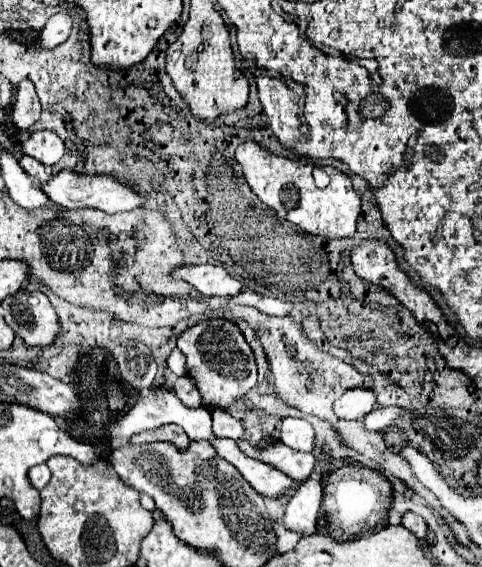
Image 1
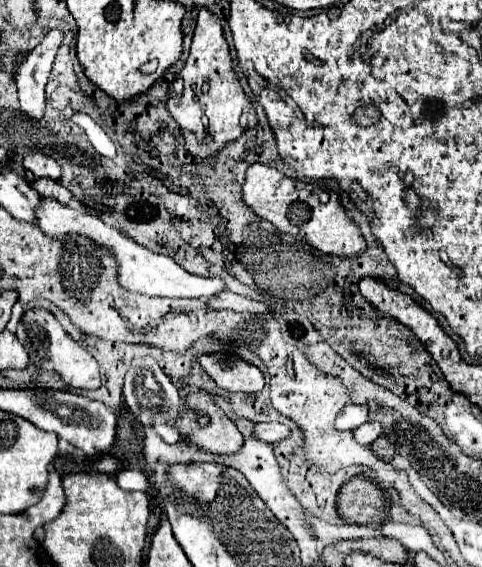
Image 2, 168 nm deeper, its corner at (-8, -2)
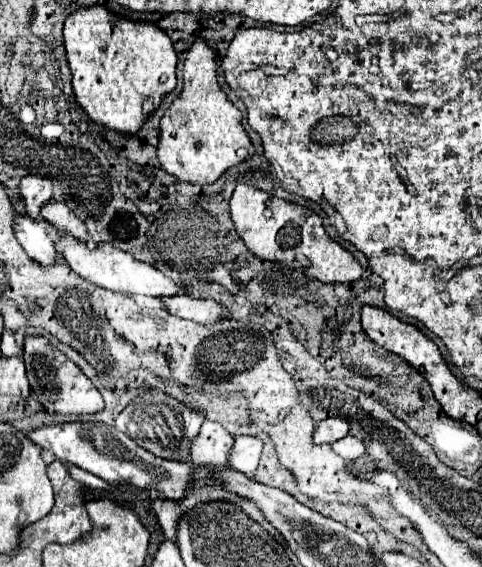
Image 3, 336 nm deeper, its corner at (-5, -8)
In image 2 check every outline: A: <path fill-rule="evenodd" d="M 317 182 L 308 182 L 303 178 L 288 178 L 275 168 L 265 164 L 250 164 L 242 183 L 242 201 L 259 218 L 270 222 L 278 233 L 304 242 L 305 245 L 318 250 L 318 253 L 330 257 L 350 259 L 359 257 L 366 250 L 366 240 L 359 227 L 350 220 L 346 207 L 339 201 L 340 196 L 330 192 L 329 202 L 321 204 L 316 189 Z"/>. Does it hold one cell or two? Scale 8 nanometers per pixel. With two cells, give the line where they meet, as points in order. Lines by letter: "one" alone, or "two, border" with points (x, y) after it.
A: one

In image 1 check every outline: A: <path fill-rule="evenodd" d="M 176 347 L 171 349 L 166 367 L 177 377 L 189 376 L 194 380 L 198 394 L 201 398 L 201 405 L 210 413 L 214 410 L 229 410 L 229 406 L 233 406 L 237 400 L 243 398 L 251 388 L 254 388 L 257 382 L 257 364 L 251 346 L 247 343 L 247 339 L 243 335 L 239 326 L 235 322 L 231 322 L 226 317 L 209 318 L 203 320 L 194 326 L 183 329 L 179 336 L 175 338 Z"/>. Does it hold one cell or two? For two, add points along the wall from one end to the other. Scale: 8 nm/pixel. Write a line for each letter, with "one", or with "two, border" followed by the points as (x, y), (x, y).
A: two, border (176, 346), (185, 357), (185, 370), (187, 374)

